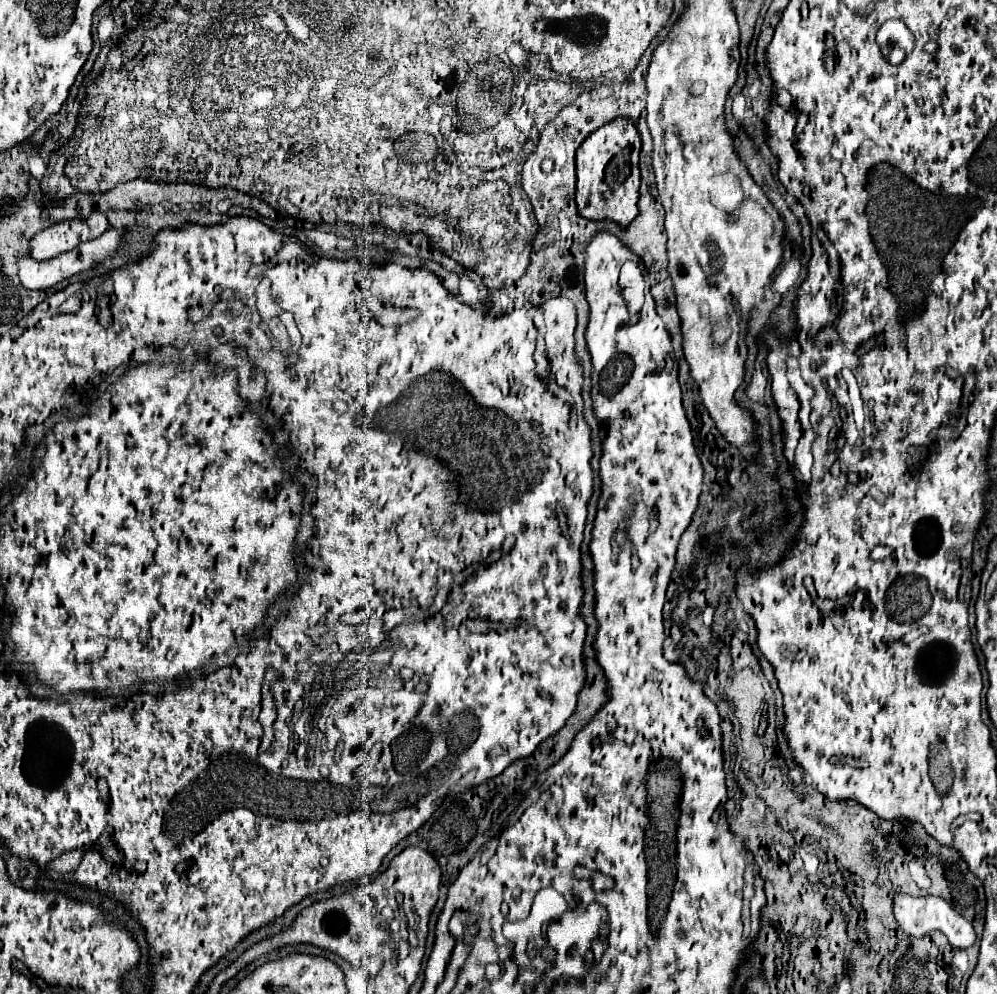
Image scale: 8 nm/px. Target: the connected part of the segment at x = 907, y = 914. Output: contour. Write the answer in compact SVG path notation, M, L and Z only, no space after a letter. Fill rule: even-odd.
M921 897L909 907L905 903L897 905L893 911L899 927L911 937L923 937L929 931L939 929L955 939L951 941L953 945L959 945L967 935L967 919L941 897Z

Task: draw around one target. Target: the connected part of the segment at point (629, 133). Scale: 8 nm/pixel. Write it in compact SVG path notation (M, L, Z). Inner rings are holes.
M619 117L591 133L577 151L577 191L579 215L591 221L615 221L623 229L637 217L639 199L639 151L641 139L635 125Z

